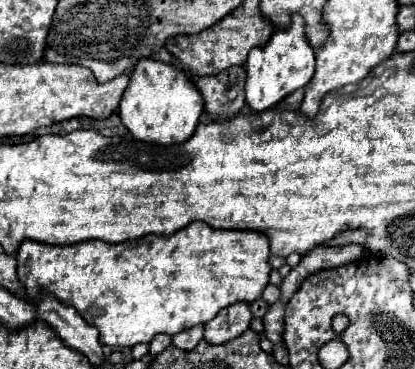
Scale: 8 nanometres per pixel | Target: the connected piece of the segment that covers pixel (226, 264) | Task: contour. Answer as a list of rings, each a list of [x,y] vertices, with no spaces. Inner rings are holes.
[[[193,222],[185,232],[173,236],[143,236],[129,244],[105,244],[89,240],[69,246],[49,246],[43,242],[25,240],[17,252],[17,274],[27,288],[29,298],[37,298],[39,290],[51,292],[67,306],[73,306],[87,324],[99,328],[99,340],[105,346],[133,348],[139,342],[151,342],[157,334],[177,334],[195,324],[213,320],[219,310],[233,302],[255,302],[269,284],[269,240],[261,232],[229,232],[213,230],[207,224]]]

